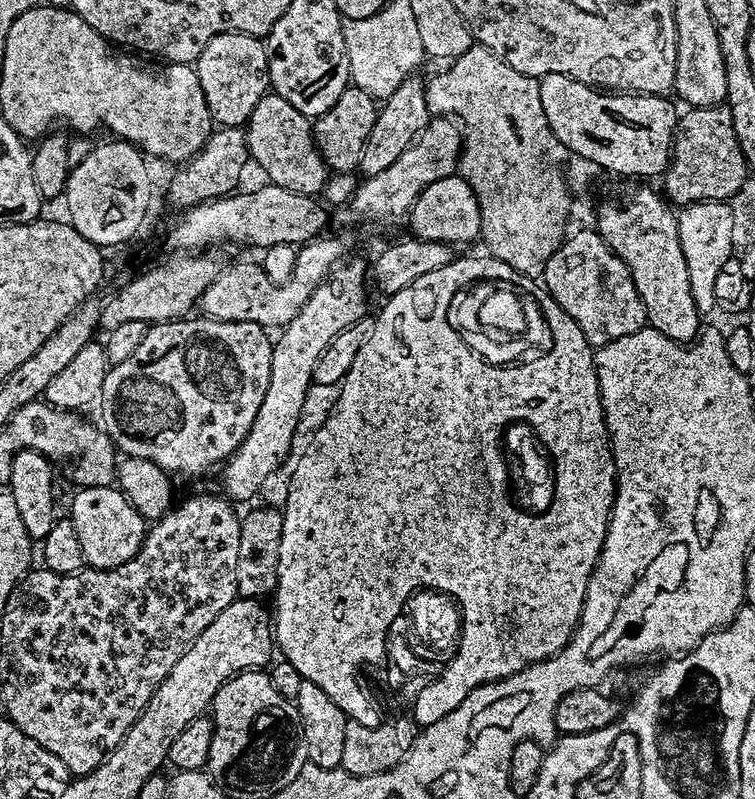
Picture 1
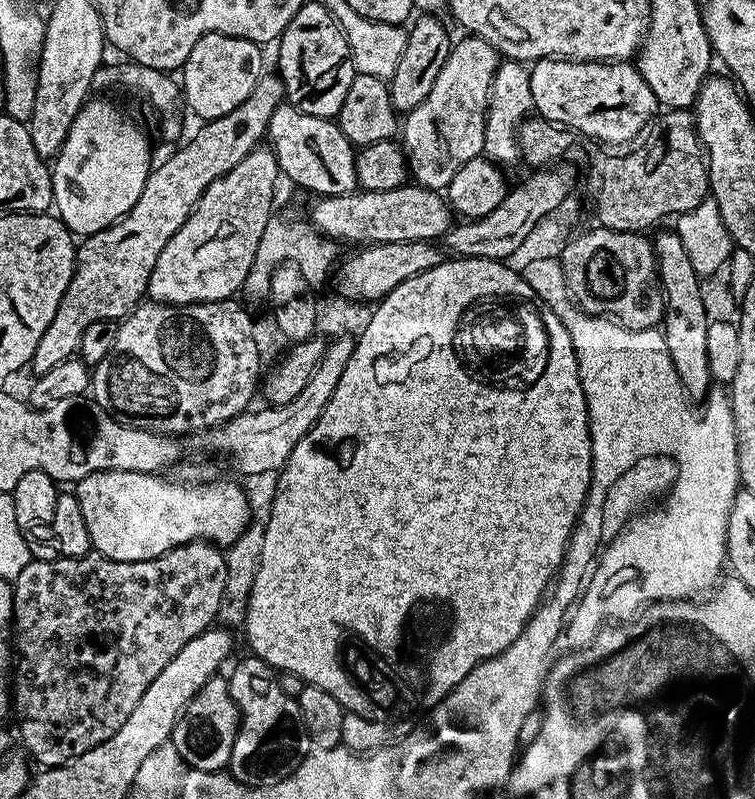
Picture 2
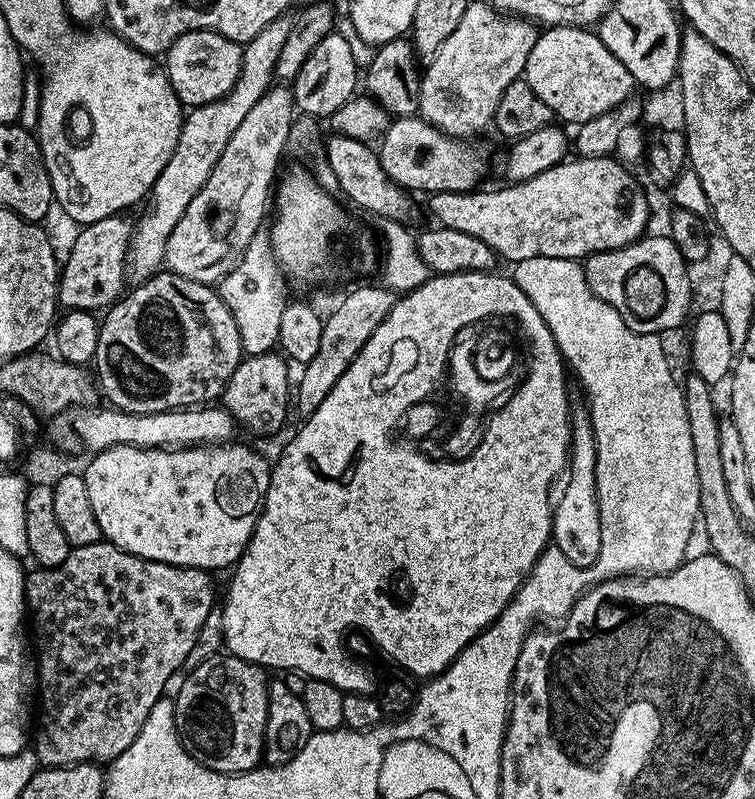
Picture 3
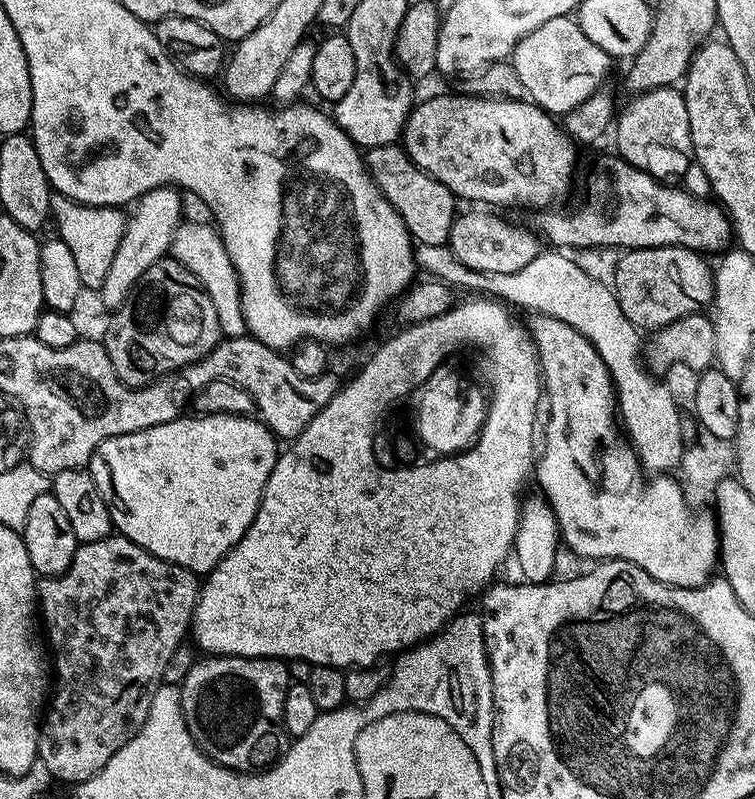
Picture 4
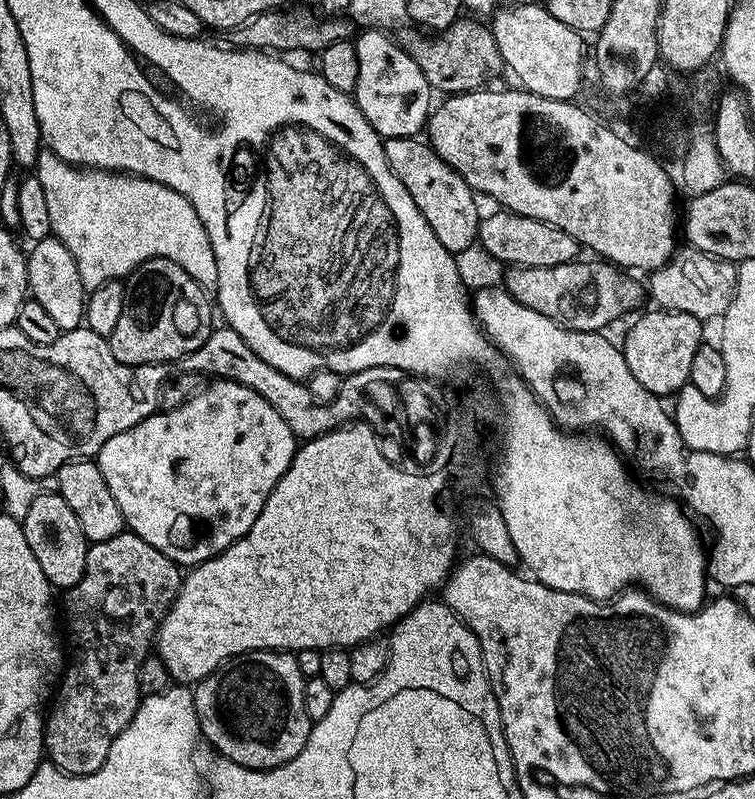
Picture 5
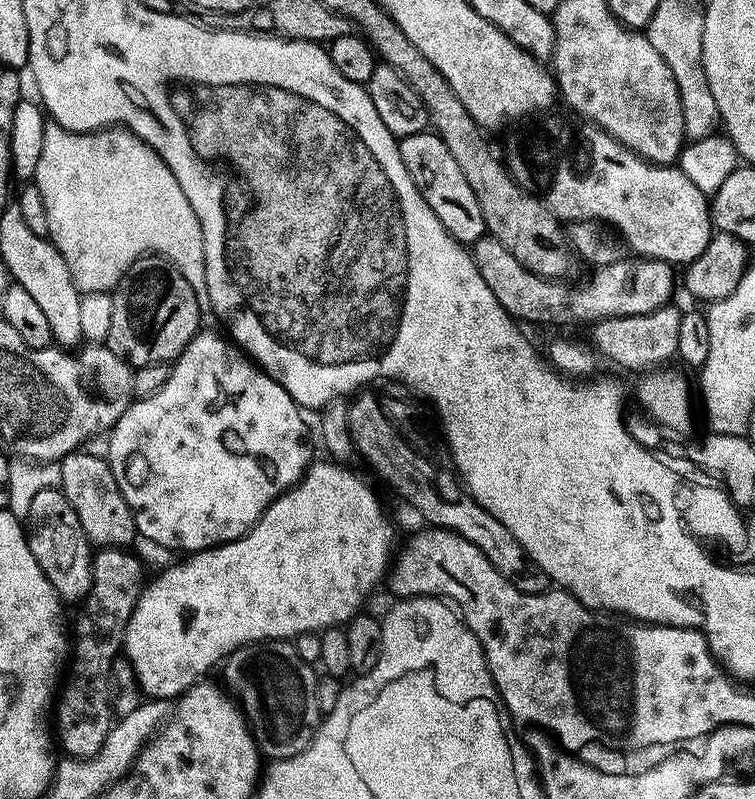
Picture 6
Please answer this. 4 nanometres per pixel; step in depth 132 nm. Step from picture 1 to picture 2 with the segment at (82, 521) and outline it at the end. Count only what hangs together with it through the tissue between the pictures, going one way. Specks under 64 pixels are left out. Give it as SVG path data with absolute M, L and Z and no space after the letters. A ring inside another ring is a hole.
M106 470L95 472L78 481L74 493L81 504L92 547L100 556L118 562L142 562L158 558L195 540L207 540L209 544L229 546L253 523L254 516L251 506L248 505L248 496L238 485L215 478L207 482L188 482L188 485L184 485L163 478L163 475L154 472Z

